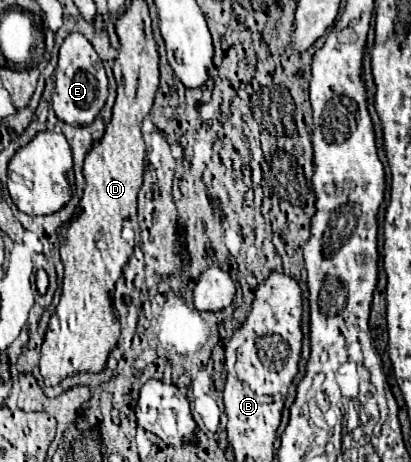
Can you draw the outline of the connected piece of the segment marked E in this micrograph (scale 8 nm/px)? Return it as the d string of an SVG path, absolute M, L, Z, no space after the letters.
M78 32L70 34L58 56L58 66L54 74L54 94L52 94L52 108L60 120L74 126L90 126L94 118L104 108L104 102L108 98L108 78L102 66L102 60L94 52L92 44L80 36Z

